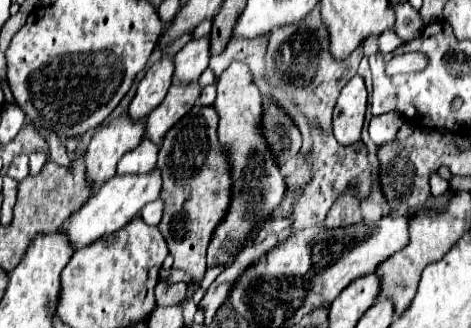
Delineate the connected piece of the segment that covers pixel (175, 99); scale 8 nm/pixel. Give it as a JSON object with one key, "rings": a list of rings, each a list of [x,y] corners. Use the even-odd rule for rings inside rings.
{"rings":[[[198,83],[172,85],[164,101],[146,117],[144,137],[152,139],[152,143],[158,145],[164,139],[164,135],[172,129],[172,125],[192,109],[200,91],[202,87]]]}

